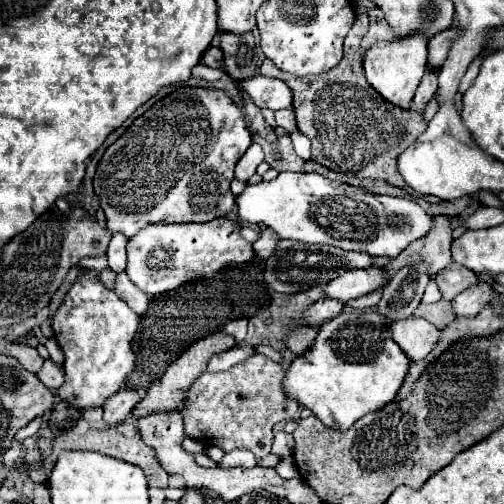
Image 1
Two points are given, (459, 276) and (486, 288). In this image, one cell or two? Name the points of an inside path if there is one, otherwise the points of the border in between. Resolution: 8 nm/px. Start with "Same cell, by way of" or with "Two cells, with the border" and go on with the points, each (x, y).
Two cells, with the border (449, 302), (458, 293), (464, 291), (464, 289), (479, 285), (481, 282)

